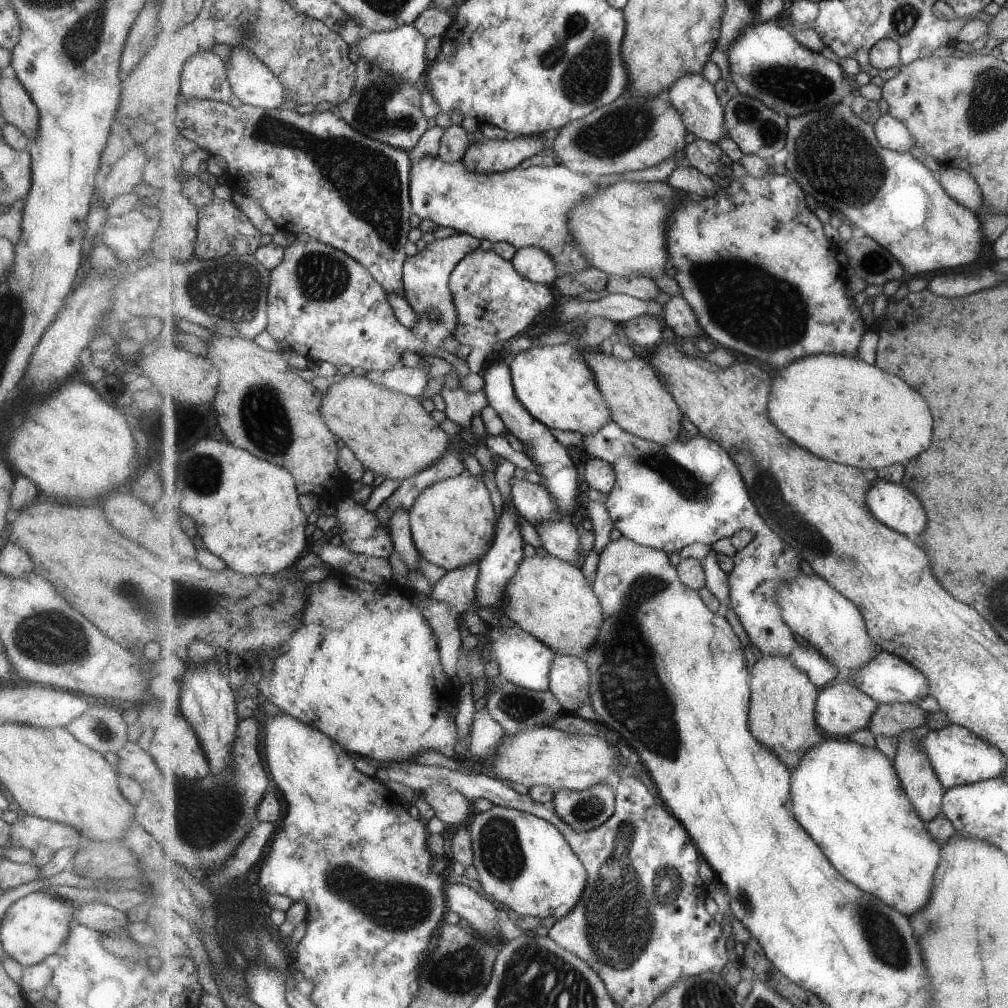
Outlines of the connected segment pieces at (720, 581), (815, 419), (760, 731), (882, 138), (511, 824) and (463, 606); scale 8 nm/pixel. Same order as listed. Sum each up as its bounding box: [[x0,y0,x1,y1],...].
[[701,551,732,617],[768,355,933,471],[749,656,824,772],[874,112,916,154],[469,805,588,921],[432,563,480,614]]

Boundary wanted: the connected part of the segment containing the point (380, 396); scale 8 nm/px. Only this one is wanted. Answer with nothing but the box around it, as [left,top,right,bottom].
[322,372,452,481]

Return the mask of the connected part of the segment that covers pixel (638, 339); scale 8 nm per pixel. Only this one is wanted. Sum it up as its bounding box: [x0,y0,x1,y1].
[623,316,664,349]

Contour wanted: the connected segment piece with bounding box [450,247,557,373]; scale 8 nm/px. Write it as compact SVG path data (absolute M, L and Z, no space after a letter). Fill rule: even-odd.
M480 247L457 263L450 278L450 289L458 310L458 325L453 335L472 348L466 362L470 372L475 373L487 368L493 344L533 332L540 318L549 313L557 302L553 296L554 286L521 276L512 261L505 260L493 249L485 251Z

